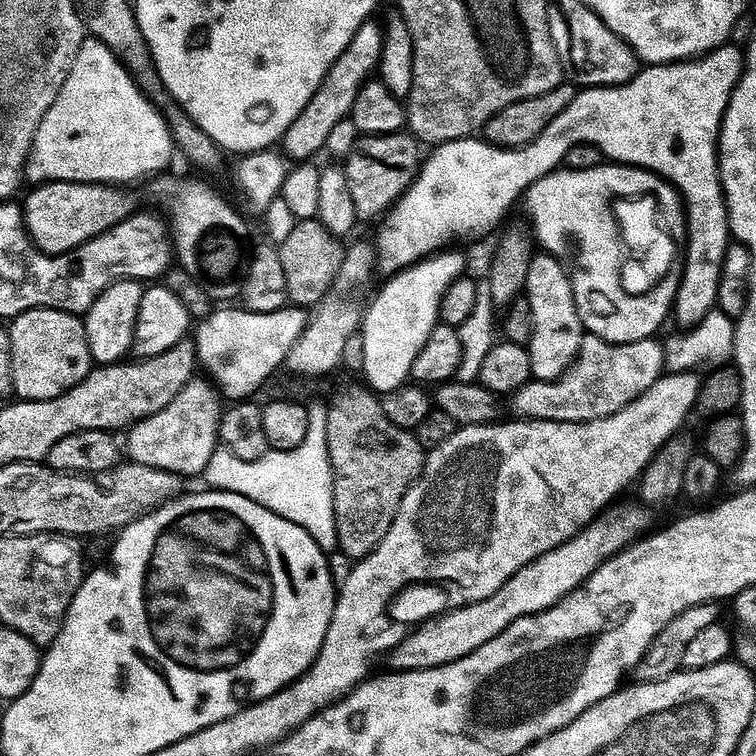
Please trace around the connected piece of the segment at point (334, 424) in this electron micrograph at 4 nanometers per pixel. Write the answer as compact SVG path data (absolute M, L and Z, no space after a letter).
M367 387L342 389L327 409L338 548L352 562L359 562L396 528L402 498L424 473L426 450L411 431L399 428L386 416L381 397Z

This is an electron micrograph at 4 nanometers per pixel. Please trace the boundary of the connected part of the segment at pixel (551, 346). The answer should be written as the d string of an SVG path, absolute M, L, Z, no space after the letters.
M538 254L532 259L527 276L525 295L531 308L532 336L528 345L531 370L533 377L542 381L556 380L564 375L576 361L577 354L581 350L581 342L584 341L586 331L581 321L575 302L574 285L569 271L564 270L557 257L549 254Z

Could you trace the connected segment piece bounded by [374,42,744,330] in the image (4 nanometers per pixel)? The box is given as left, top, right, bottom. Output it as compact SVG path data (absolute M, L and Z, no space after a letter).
M729 42L723 44L721 48L715 48L712 52L706 53L705 56L698 56L694 60L684 60L681 64L654 64L645 67L636 73L636 76L629 84L620 84L617 88L586 88L577 91L574 102L570 102L570 106L566 106L566 110L562 110L562 114L558 114L558 118L554 118L554 122L550 122L550 126L546 126L546 130L542 130L542 134L538 134L538 138L534 138L534 142L530 142L524 148L499 148L488 143L483 138L469 138L467 140L455 140L449 144L441 144L431 149L432 157L423 161L420 175L416 177L415 183L405 192L404 196L396 204L391 212L383 217L382 223L379 225L380 233L374 239L374 251L378 261L378 268L387 274L395 274L403 272L406 268L412 268L421 260L427 260L428 257L437 255L449 247L451 240L464 240L467 236L484 236L487 232L492 231L504 218L504 215L511 210L516 204L516 199L523 197L528 189L534 187L542 178L546 178L551 172L557 171L563 165L566 154L570 154L570 150L574 150L574 146L579 144L589 144L598 150L602 150L602 154L609 160L618 164L627 164L629 168L645 168L647 172L653 172L655 176L661 176L663 180L668 181L676 187L680 197L684 200L684 209L688 212L688 234L686 243L688 243L688 253L683 253L682 261L684 263L684 277L681 280L681 288L677 292L677 298L674 307L674 320L681 324L679 326L684 330L696 328L707 315L711 314L716 308L716 299L718 298L718 282L722 278L722 262L726 258L726 250L732 240L732 231L728 225L728 207L726 206L726 198L722 190L722 182L720 181L720 128L724 124L724 115L730 106L730 98L734 94L734 90L738 86L738 82L744 73L744 53L735 43Z

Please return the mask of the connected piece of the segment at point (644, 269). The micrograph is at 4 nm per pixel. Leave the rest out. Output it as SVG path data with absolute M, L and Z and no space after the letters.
M652 196L618 200L613 203L612 209L613 217L618 221L624 247L621 284L629 295L644 295L667 276L672 264L677 261L677 243L661 226L657 203Z

